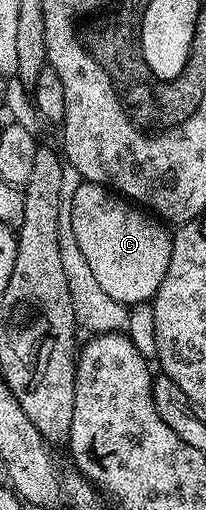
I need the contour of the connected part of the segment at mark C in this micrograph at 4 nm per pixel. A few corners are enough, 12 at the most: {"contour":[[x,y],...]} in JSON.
{"contour":[[107,185],[70,193],[70,228],[118,303],[151,302],[173,234]]}

